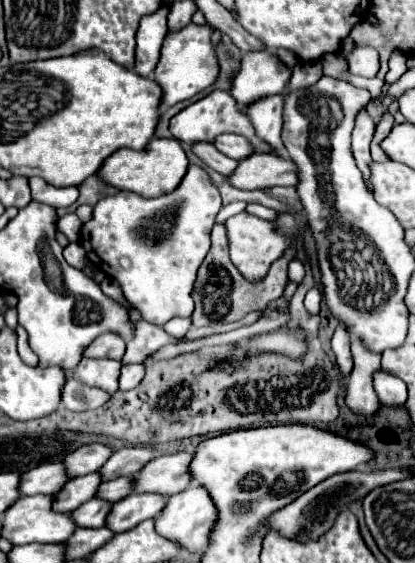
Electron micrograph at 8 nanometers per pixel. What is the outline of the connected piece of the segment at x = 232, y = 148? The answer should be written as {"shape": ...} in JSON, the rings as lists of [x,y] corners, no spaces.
{"shape":[[[218,135],[214,141],[214,147],[218,147],[218,151],[222,151],[226,157],[236,159],[236,161],[246,159],[252,153],[248,139],[240,135]]]}

